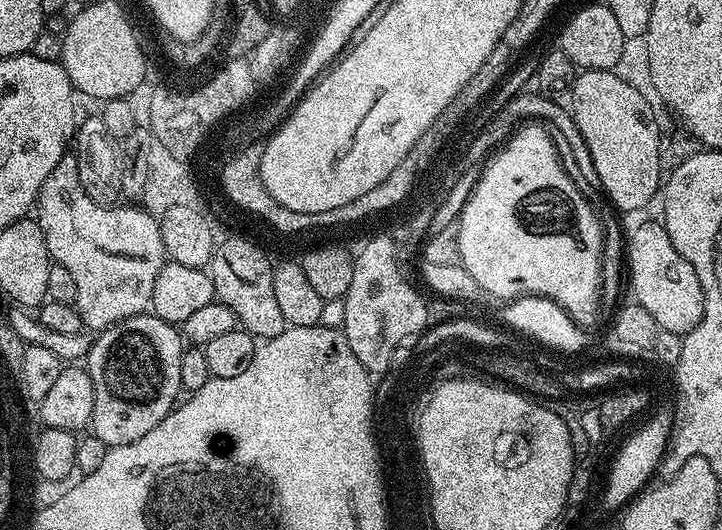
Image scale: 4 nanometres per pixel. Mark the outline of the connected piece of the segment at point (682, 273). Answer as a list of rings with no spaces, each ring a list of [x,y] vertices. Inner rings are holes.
[[[648,220],[633,230],[626,240],[626,276],[632,279],[635,303],[654,317],[663,331],[686,334],[698,326],[704,313],[704,291],[694,274],[694,266],[674,250],[663,223]]]

